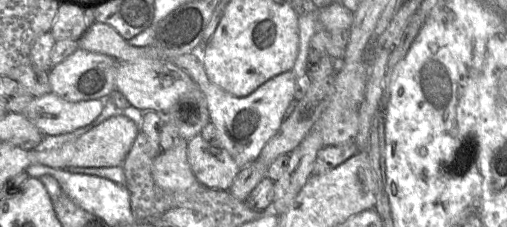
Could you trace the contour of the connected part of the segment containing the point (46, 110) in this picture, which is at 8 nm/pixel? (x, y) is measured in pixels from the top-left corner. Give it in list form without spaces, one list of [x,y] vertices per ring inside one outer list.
[[[55,93],[34,97],[22,114],[44,136],[72,132],[92,123],[102,112],[100,99],[70,102]]]

